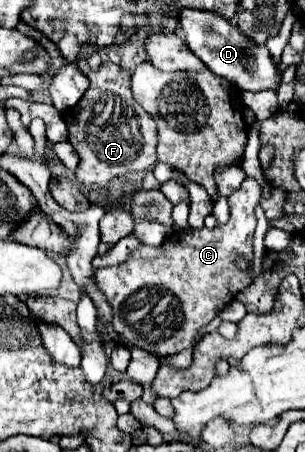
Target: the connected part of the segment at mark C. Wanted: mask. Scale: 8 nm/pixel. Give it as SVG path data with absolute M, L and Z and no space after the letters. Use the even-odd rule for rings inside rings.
M247 177L247 179L241 183L241 187L237 189L237 193L233 193L233 195L229 197L231 219L229 219L227 225L217 225L215 229L195 229L195 231L191 231L191 233L189 233L189 231L171 231L169 241L165 241L165 245L159 245L157 249L153 249L153 247L141 247L141 249L135 251L123 265L99 269L99 271L95 273L95 277L97 277L99 287L103 289L103 293L107 295L109 303L111 303L111 307L113 307L113 327L115 327L115 331L121 333L131 345L137 345L137 347L141 347L141 349L145 349L145 351L149 351L149 353L155 353L155 355L175 355L175 353L191 347L193 341L195 341L195 335L199 333L199 329L205 327L209 321L213 321L213 319L219 315L219 311L221 311L239 291L247 289L247 287L253 283L253 269L251 269L251 265L253 265L253 231L255 231L255 225L257 225L255 207L259 205L259 201L261 201L261 187L259 187L259 183L257 183L255 179L249 179L249 177ZM237 257L249 257L247 269L239 269L239 267L237 267Z

